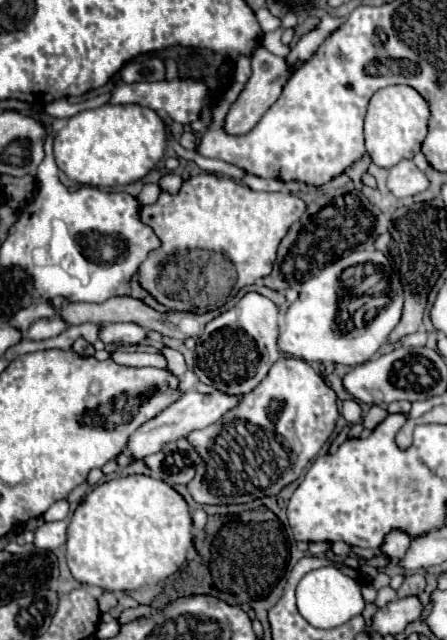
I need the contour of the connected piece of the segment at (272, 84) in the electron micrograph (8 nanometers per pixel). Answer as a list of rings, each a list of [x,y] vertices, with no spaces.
[[[259,47],[259,49],[251,55],[251,67],[253,67],[253,75],[251,75],[251,79],[247,81],[247,85],[245,85],[243,93],[239,95],[237,103],[231,107],[231,111],[229,111],[229,115],[227,115],[225,129],[227,129],[227,133],[231,133],[231,135],[245,135],[245,133],[249,133],[249,131],[257,125],[257,121],[261,119],[261,115],[277,101],[277,97],[281,95],[281,91],[283,91],[283,87],[285,87],[285,83],[289,81],[291,71],[293,71],[293,69],[289,67],[289,63],[287,63],[285,57],[277,57],[277,55],[269,53],[269,51],[265,51],[263,47]]]

